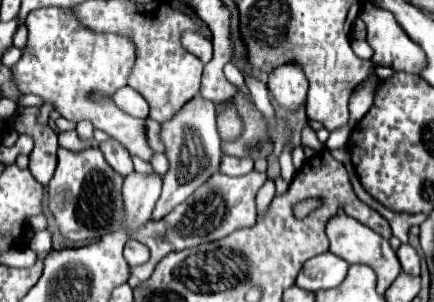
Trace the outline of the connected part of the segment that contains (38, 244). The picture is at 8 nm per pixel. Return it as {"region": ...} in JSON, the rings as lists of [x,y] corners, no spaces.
{"region":[[[49,231],[35,233],[35,237],[29,243],[29,249],[33,249],[35,253],[47,253],[47,251],[51,251],[51,233]]]}

